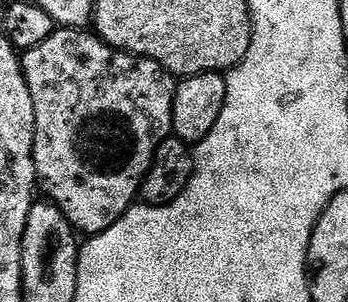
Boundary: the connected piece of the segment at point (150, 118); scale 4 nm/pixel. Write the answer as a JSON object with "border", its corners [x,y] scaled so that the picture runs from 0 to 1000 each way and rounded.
{"border":[[[155,96],[124,146],[101,146],[101,159],[69,169],[57,182],[60,235],[78,265],[78,291],[89,305],[89,344],[101,344],[101,464],[95,467],[95,526],[101,530],[101,570],[112,629],[138,666],[147,666],[193,715],[193,728],[210,748],[213,765],[244,781],[293,775],[330,728],[342,728],[371,699],[374,682],[397,666],[405,639],[405,603],[422,583],[422,570],[440,540],[445,503],[468,464],[480,464],[497,444],[497,301],[503,295],[500,248],[489,245],[445,199],[431,192],[397,192],[379,179],[359,179],[351,166],[333,166],[328,152],[310,152],[276,109],[244,99]]]}

